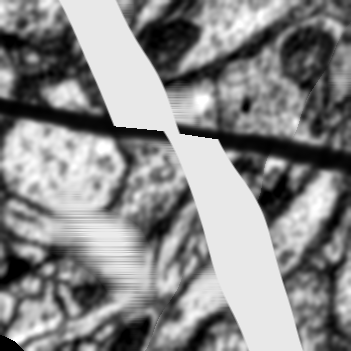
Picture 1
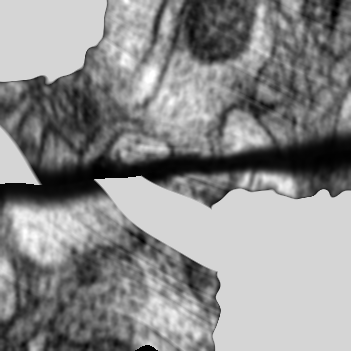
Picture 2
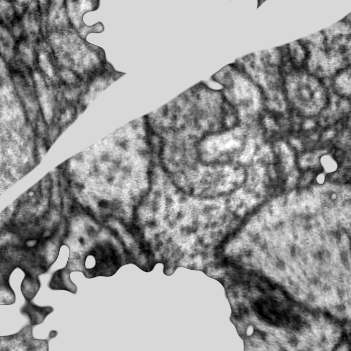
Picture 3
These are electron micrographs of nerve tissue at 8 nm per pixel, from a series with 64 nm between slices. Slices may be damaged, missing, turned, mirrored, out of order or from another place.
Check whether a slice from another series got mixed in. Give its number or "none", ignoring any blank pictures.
none

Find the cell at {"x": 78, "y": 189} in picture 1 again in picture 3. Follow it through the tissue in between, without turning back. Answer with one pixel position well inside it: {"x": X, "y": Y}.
{"x": 302, "y": 239}

